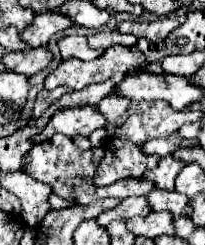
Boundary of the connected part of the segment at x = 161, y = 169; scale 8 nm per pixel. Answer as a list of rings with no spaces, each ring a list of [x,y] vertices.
[[[165,156],[159,160],[155,170],[149,170],[143,178],[151,180],[155,184],[155,190],[173,190],[173,182],[177,174],[183,170],[183,162],[175,160],[173,156]]]

